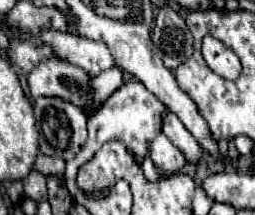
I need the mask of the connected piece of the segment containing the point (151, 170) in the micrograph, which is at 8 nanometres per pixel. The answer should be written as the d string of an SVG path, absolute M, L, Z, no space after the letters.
M145 158L145 162L141 164L141 170L143 170L143 176L147 182L157 182L161 180L161 174L157 174L157 168L153 166L153 162L149 158Z

